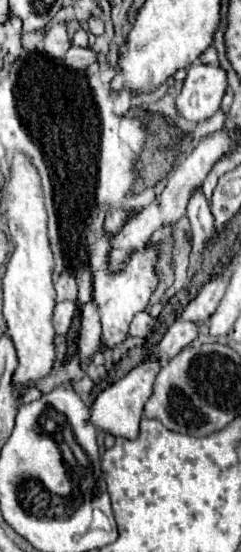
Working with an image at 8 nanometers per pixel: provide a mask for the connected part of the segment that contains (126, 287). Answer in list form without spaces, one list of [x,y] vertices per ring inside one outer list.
[[[98,209],[96,213],[96,223],[92,229],[92,235],[88,239],[90,251],[92,251],[92,277],[94,277],[94,303],[98,305],[100,311],[100,319],[102,319],[102,345],[116,345],[120,341],[124,341],[128,337],[128,325],[132,321],[132,317],[140,311],[146,309],[148,299],[158,283],[158,277],[154,273],[154,265],[156,265],[156,251],[146,247],[144,251],[140,251],[140,255],[132,255],[132,263],[128,263],[128,267],[124,269],[124,273],[120,275],[108,275],[108,271],[104,271],[104,255],[108,255],[108,239],[102,233],[102,223],[106,217],[106,209]]]

